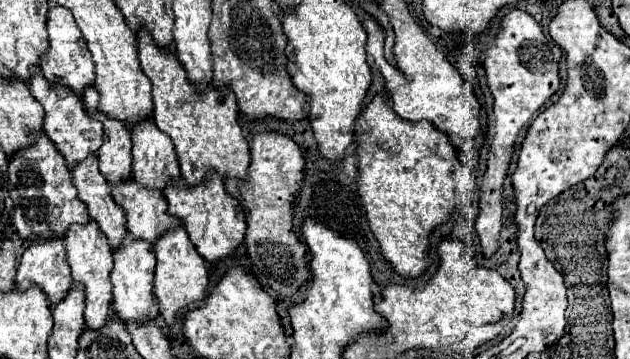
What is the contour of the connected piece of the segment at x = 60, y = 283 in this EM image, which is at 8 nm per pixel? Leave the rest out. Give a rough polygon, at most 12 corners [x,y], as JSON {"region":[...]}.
{"region":[[62,239],[34,241],[18,265],[16,287],[38,285],[50,307],[72,277]]}

